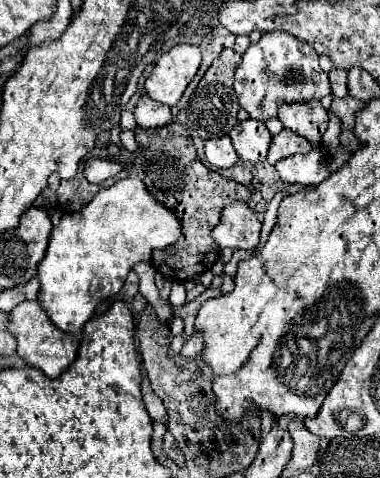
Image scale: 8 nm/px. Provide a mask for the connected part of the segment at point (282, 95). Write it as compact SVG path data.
M285 31L263 33L259 43L249 45L235 71L233 87L241 109L245 109L249 117L257 121L267 121L275 117L281 103L321 99L331 93L329 79L321 71L319 57L313 47L309 47L309 43L293 39L293 35L285 35Z

